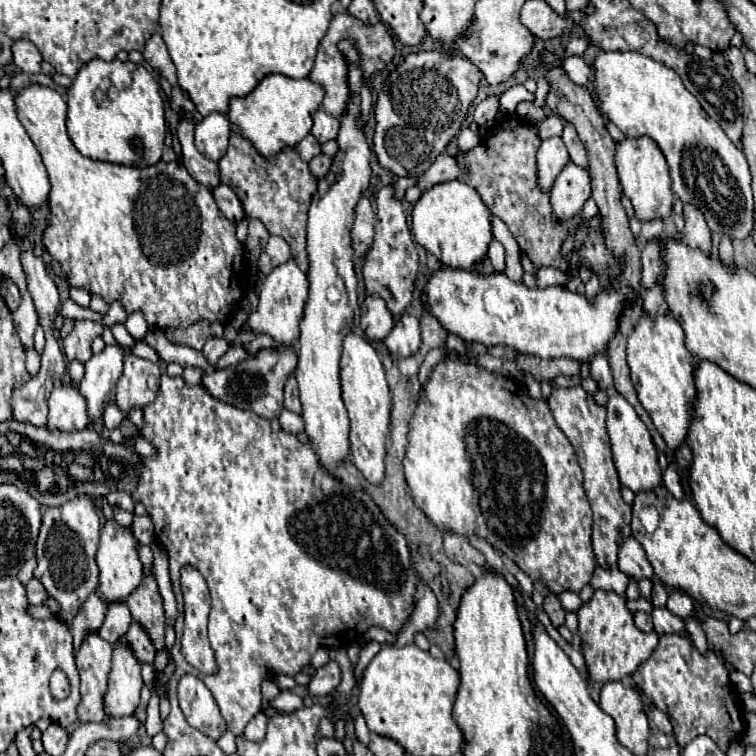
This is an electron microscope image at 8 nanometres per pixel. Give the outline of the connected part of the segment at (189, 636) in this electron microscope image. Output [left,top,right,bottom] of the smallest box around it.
[182,565,216,675]

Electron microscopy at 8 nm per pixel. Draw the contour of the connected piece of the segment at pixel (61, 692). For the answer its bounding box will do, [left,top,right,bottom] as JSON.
[50,670,70,700]

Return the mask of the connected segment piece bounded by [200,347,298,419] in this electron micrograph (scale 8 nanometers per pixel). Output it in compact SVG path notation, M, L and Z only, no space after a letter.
M280 347L280 349L262 349L254 357L228 367L228 369L216 369L214 373L206 373L202 377L202 387L206 393L210 393L214 399L224 401L228 405L234 405L238 409L248 409L258 413L260 417L274 419L278 413L272 413L266 409L266 397L276 397L278 403L282 403L282 393L284 393L284 383L286 377L296 369L296 351L292 347Z

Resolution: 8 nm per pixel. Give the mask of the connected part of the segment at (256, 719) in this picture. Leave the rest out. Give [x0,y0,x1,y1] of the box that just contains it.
[244,713,266,741]

